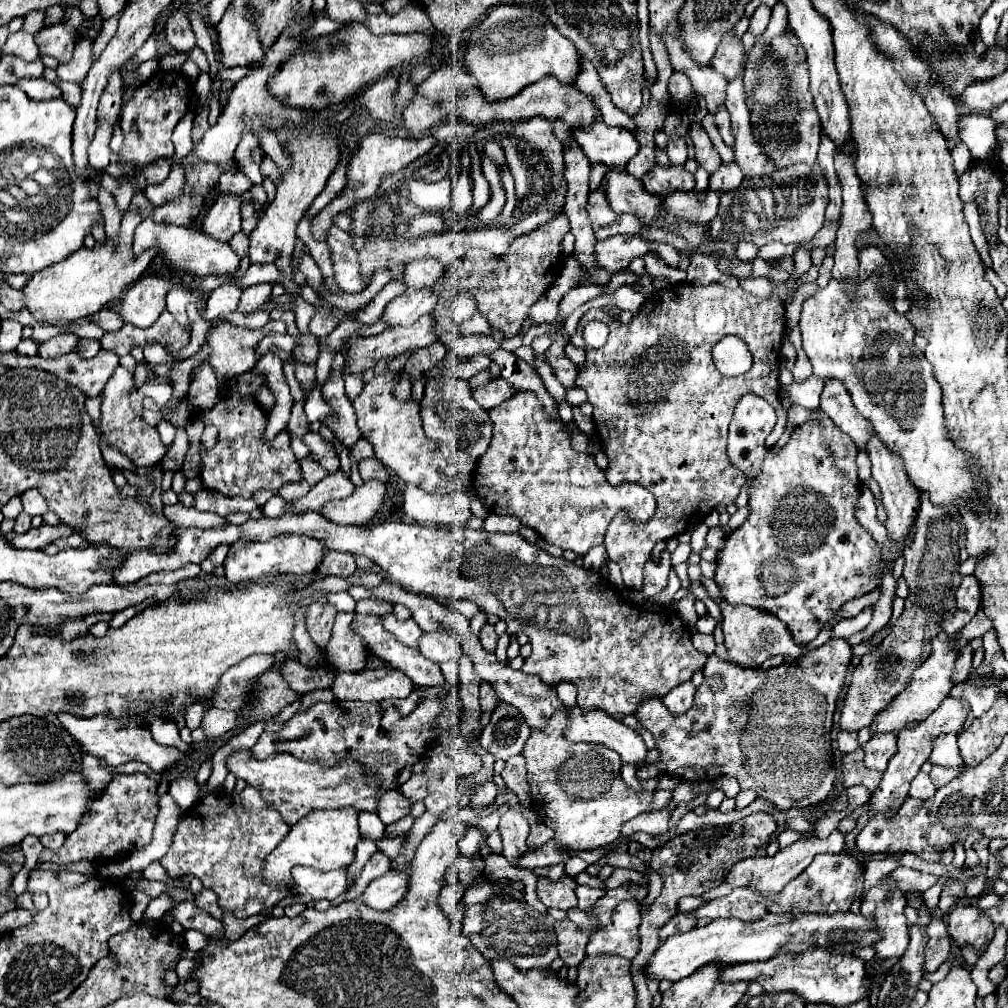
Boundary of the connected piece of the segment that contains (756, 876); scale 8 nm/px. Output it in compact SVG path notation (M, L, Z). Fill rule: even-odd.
M834 831L830 837L826 839L818 839L818 837L808 837L808 839L800 839L794 845L780 849L774 857L750 857L744 859L740 863L736 863L728 875L724 877L726 883L730 883L732 887L754 887L756 891L766 891L766 893L778 893L782 891L794 877L798 877L814 859L814 855L818 853L840 853L844 849L844 835L840 831Z

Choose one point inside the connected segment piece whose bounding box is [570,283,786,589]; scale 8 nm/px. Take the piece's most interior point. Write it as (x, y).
(662, 361)

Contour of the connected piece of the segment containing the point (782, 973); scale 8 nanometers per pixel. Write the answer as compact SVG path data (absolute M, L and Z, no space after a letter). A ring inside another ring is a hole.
M812 949L812 953L794 953L788 955L784 953L784 957L774 957L772 961L760 961L760 963L736 963L736 965L728 965L720 969L720 981L726 983L734 983L734 981L758 981L764 990L768 993L779 993L783 991L794 991L798 995L802 995L804 999L812 1001L812 1003L828 1003L834 1007L842 1007L842 1005L850 1005L856 1003L858 999L862 999L866 995L866 963L856 957L856 955L832 955L824 949Z

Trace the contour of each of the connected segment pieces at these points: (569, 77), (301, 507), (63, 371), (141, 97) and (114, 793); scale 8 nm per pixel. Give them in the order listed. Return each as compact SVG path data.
M502 5L502 7L492 9L486 15L486 19L472 29L470 45L466 51L466 65L470 67L470 73L476 75L476 79L480 81L480 89L488 101L500 101L500 99L514 97L524 87L540 81L546 75L556 77L560 83L572 85L580 73L580 61L582 57L572 45L572 41L568 41L554 25L550 25L544 11L534 11L532 7L514 7L514 5L510 7Z
M338 469L336 473L330 473L320 483L316 483L306 497L296 499L290 509L290 515L302 513L302 511L318 511L326 501L344 499L350 493L354 493L354 489L356 485L350 481L350 477L342 469Z
M100 351L92 359L82 359L76 353L50 359L48 371L66 383L78 387L86 397L102 393L108 377L118 367L118 355L112 351Z
M166 73L162 83L150 81L136 89L134 97L124 105L120 115L120 127L124 133L124 145L118 153L118 163L132 163L136 167L144 167L154 163L156 159L172 159L174 145L172 145L172 131L180 117L190 107L190 91L192 83L180 73Z
M116 775L104 795L92 803L90 815L84 817L82 825L66 835L64 845L58 851L42 853L42 861L52 861L58 865L70 865L76 861L98 863L102 859L116 859L126 855L126 851L134 851L146 847L152 841L152 827L158 815L158 783L146 775Z

